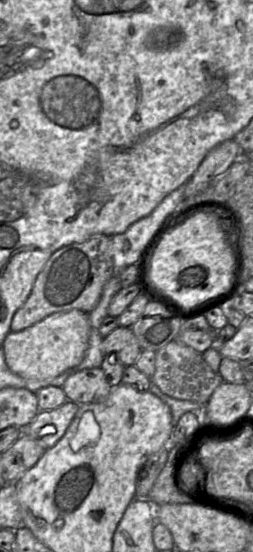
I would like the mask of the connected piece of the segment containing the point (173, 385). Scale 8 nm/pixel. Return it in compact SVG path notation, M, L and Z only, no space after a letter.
M172 340L155 353L155 372L150 377L151 382L171 398L206 405L215 389L226 383L207 365L201 353L178 341Z

